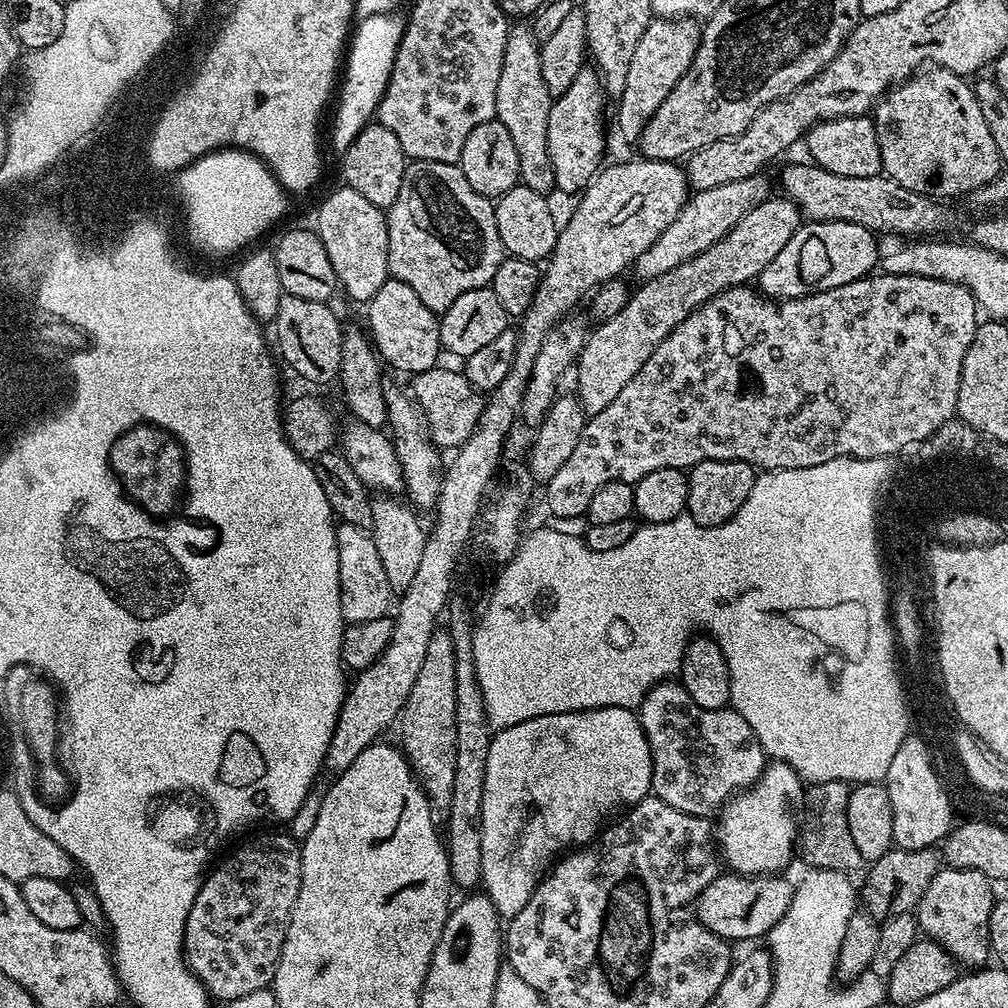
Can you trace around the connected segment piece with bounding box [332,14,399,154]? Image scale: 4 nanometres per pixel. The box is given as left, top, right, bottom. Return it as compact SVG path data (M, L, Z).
M378 14L370 18L361 19L351 35L344 69L340 82L340 89L336 96L338 106L332 122L332 144L337 153L342 154L349 148L354 138L371 123L379 111L380 102L384 97L389 76L392 73L393 62L396 60L396 51L399 48L397 39L391 40L386 36L386 30L392 30L396 24L390 20L388 14Z

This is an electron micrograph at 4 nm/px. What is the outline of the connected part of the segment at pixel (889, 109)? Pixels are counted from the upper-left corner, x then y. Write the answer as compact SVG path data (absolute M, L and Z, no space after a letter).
M929 67L927 70L921 70L910 80L905 80L902 84L897 84L877 103L874 109L874 119L876 122L876 133L878 134L878 146L882 150L882 172L889 180L898 182L906 190L923 192L925 196L933 198L948 198L944 196L963 197L969 192L973 192L978 186L986 186L1002 171L1002 161L998 154L998 146L994 146L994 138L990 138L990 126L982 119L982 110L978 107L978 98L973 85L967 79L958 74L954 74L945 68Z

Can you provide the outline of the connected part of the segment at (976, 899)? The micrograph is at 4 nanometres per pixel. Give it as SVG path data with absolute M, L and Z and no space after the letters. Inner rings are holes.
M944 866L934 874L930 886L926 886L926 894L922 894L914 909L919 931L941 944L957 965L965 964L968 970L979 970L990 960L988 923L994 903L992 888L993 881L978 870Z

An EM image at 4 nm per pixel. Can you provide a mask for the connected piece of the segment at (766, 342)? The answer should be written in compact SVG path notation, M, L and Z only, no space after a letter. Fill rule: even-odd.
M872 274L863 280L855 280L846 286L838 286L837 288L831 288L825 292L816 290L806 296L793 296L783 301L783 303L761 294L752 286L727 288L724 292L719 292L717 296L712 296L708 299L702 307L695 308L693 312L660 343L654 352L650 354L650 358L646 358L646 362L642 368L634 374L634 378L630 378L630 382L626 382L626 386L622 386L622 391L618 394L618 398L614 398L614 402L610 402L610 406L606 406L606 410L602 410L596 416L587 417L584 429L582 430L582 438L578 438L578 446L574 446L570 458L566 458L562 470L558 470L558 474L554 474L554 478L550 478L546 481L546 488L548 488L548 508L560 520L572 520L575 516L583 517L590 506L590 498L594 498L594 494L602 486L606 486L606 482L621 480L627 484L635 485L636 481L646 478L646 474L650 474L654 470L662 470L663 468L687 470L694 467L698 462L706 462L707 460L737 460L738 462L746 462L757 470L779 470L781 468L822 466L822 462L830 462L834 458L842 458L843 456L854 456L857 460L893 457L894 448L899 451L901 444L907 444L910 440L920 439L921 436L924 436L924 433L930 432L932 428L936 427L936 424L940 424L940 421L944 420L944 417L948 416L948 413L954 413L952 411L952 401L958 402L960 375L962 374L962 366L966 358L966 350L970 346L970 342L974 342L974 334L976 333L978 323L976 312L978 313L978 305L975 298L970 294L970 290L966 290L966 286L955 284L954 282L946 282L945 280L926 278L925 276L894 275L885 278L880 274Z

